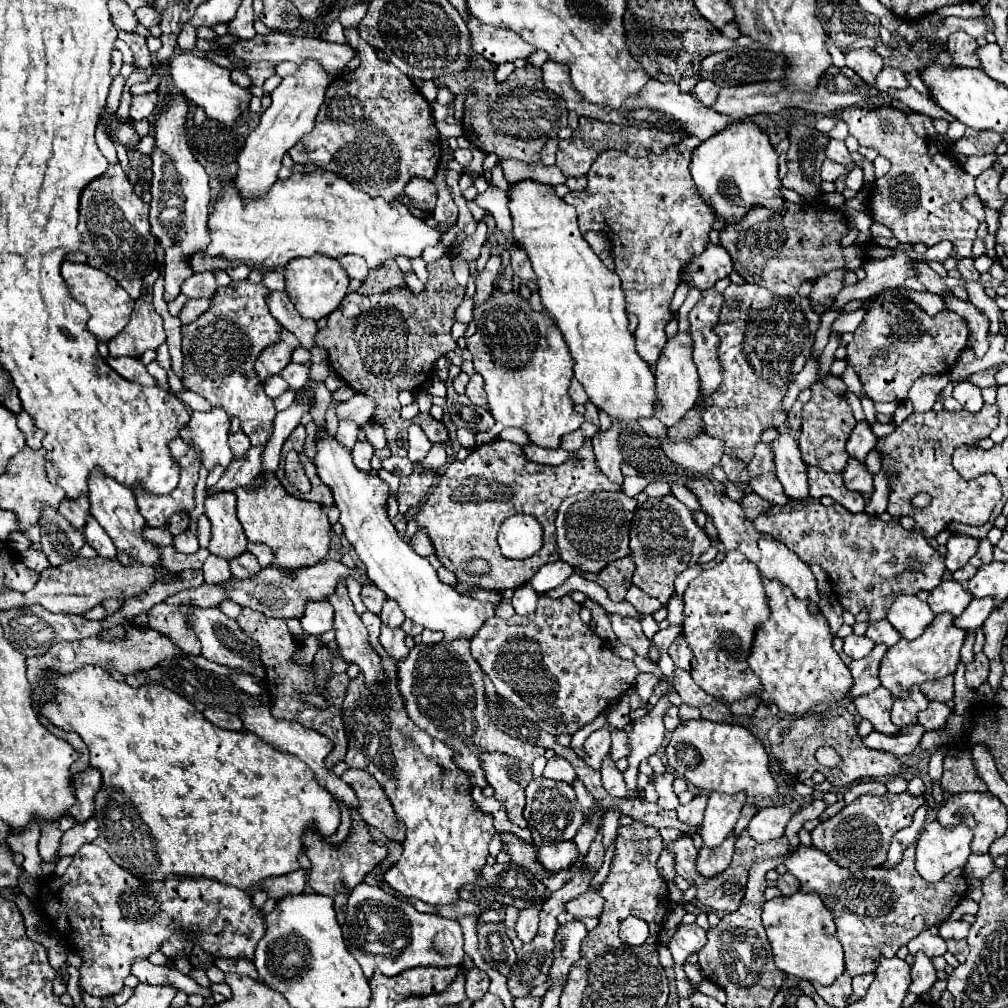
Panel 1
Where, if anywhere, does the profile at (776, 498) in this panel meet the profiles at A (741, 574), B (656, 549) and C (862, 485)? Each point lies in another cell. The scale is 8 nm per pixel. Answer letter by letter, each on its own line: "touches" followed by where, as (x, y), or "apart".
A: apart
B: apart
C: apart

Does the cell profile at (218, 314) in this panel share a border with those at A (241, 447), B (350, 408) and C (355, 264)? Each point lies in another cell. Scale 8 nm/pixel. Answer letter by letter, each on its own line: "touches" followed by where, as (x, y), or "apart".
A: touches (247, 437)
B: apart
C: apart

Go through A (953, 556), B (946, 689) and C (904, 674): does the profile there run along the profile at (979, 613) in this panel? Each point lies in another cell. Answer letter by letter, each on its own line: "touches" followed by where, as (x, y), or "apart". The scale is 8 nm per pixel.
A: apart
B: apart
C: touches (959, 627)

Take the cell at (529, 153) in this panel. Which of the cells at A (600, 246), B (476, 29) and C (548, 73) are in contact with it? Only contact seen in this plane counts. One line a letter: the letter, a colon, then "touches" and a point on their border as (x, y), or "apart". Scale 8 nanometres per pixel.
A: apart
B: touches (484, 57)
C: touches (545, 84)

